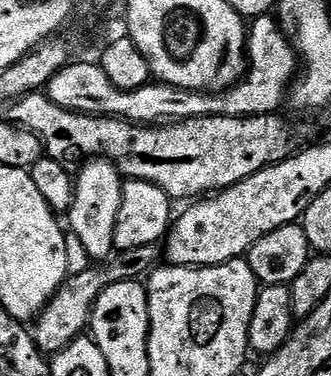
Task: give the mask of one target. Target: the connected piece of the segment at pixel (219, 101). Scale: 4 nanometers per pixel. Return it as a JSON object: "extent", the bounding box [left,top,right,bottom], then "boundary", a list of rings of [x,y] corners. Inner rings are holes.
{"extent":[45,16,297,126],"boundary":[[[264,16],[261,18],[254,19],[250,23],[249,33],[247,35],[247,69],[242,77],[242,79],[235,83],[234,86],[229,90],[225,90],[222,92],[215,93],[207,93],[207,92],[196,92],[194,90],[178,90],[176,86],[164,86],[162,84],[148,84],[146,86],[142,86],[141,88],[137,88],[136,90],[122,90],[121,88],[117,88],[113,84],[113,80],[109,80],[109,76],[105,76],[105,72],[103,71],[102,65],[100,64],[83,64],[78,60],[72,61],[65,68],[61,68],[61,72],[57,72],[57,76],[53,76],[53,80],[48,86],[45,88],[45,93],[48,98],[50,98],[53,104],[57,104],[61,108],[65,108],[66,110],[72,110],[73,112],[77,112],[78,114],[97,114],[105,118],[123,118],[126,122],[138,122],[141,126],[158,126],[160,124],[166,124],[168,122],[184,122],[187,118],[204,118],[205,116],[209,116],[210,114],[220,114],[221,116],[225,116],[226,118],[255,118],[259,114],[274,114],[280,108],[279,105],[284,105],[285,99],[289,94],[289,87],[292,85],[293,79],[297,74],[297,55],[295,52],[294,46],[291,45],[291,40],[288,35],[284,34],[278,21],[274,17]]]}

